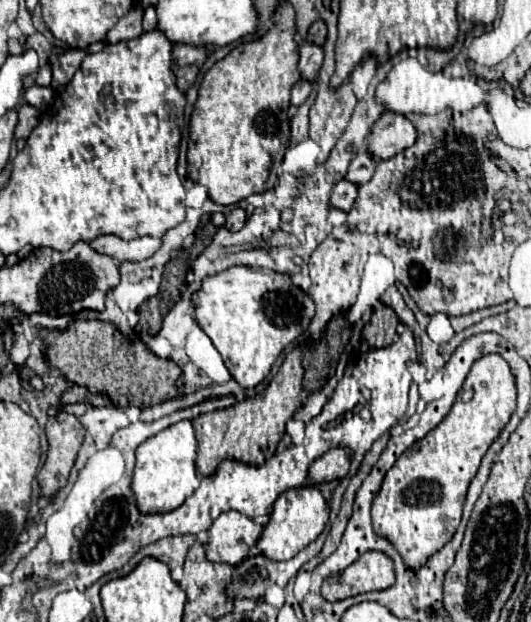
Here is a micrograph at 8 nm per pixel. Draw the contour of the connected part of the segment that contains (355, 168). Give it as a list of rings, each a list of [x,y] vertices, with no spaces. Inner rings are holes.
[[[361,150],[361,152],[355,154],[353,162],[349,164],[349,170],[347,170],[345,178],[351,180],[351,182],[355,182],[355,184],[365,184],[365,182],[371,180],[377,162],[379,162],[379,158],[375,158],[367,150]]]

